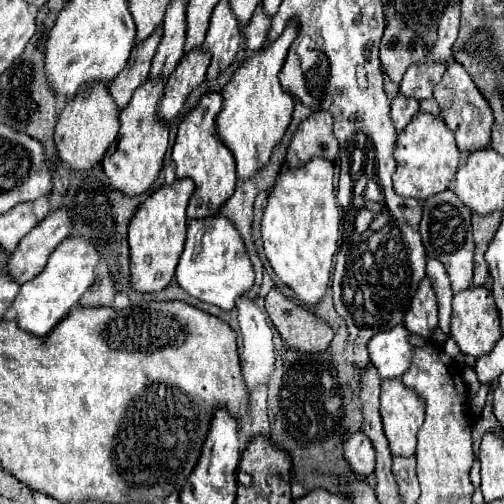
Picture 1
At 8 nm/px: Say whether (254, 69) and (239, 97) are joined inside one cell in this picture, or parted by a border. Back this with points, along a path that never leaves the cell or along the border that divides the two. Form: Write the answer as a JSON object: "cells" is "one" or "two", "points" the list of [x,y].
{"cells":"one","points":[[242,82]]}

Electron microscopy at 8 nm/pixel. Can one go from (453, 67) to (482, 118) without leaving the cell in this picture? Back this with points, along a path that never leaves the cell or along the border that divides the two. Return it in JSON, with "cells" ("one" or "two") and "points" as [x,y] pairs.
{"cells":"one","points":[[470,91],[483,109]]}

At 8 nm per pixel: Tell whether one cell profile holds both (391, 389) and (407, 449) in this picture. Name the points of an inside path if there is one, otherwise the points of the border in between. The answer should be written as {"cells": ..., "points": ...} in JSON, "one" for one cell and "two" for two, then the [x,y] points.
{"cells":"one","points":[[401,419]]}

